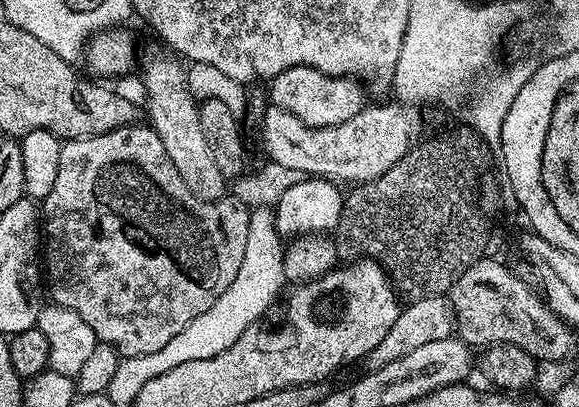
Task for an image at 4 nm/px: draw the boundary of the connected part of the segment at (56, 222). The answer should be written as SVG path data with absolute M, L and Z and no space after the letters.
M134 124L115 128L111 132L103 132L90 138L70 138L59 152L59 173L55 175L55 184L51 192L43 200L43 274L47 279L47 294L54 303L63 308L71 308L71 312L79 312L83 321L95 332L98 342L116 346L122 358L147 356L151 352L159 352L163 344L168 344L195 316L207 312L223 292L227 292L231 280L239 272L239 264L243 264L243 251L247 249L247 228L249 227L250 207L232 196L218 198L215 202L205 202L196 198L183 184L183 176L179 176L179 168L171 164L171 156L167 156L167 148L163 148L163 140L148 124Z

